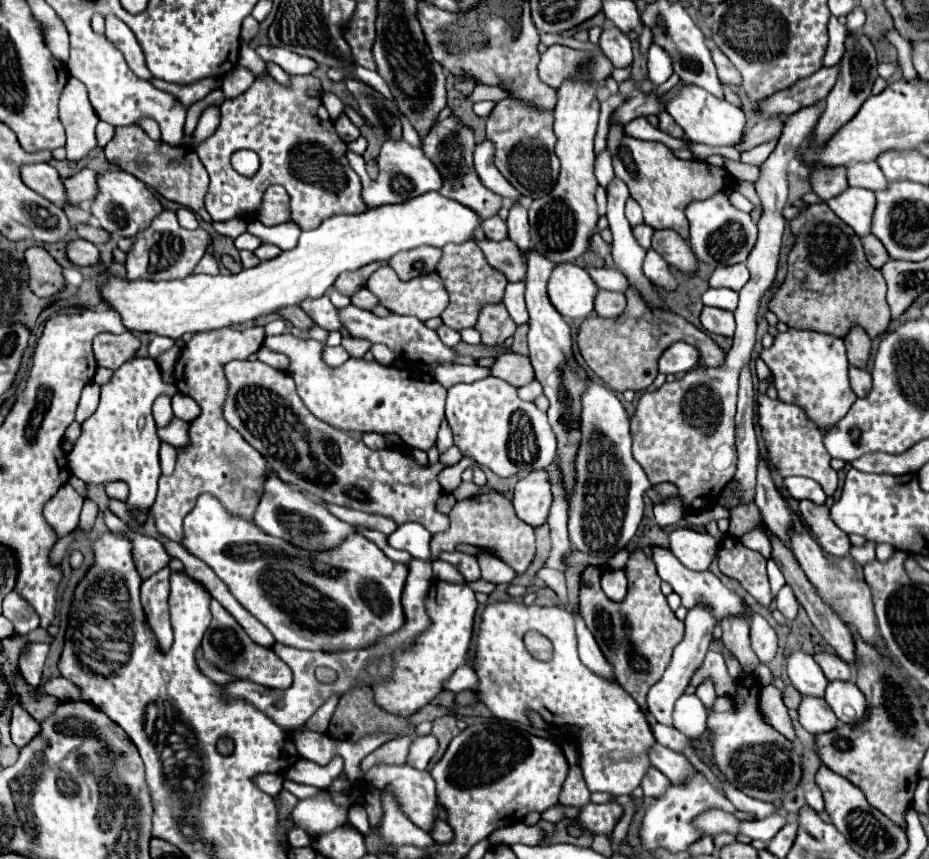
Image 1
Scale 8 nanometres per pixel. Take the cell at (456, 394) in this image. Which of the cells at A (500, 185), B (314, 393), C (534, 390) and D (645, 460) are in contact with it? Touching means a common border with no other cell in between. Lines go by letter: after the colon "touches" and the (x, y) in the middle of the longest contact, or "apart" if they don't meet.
A: apart
B: touches (444, 403)
C: touches (521, 398)
D: apart

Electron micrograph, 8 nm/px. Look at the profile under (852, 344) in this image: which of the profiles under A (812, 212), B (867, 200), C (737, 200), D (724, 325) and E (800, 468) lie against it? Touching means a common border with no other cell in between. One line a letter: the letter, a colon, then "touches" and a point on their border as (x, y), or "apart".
A: touches (858, 326)
B: apart
C: apart
D: apart
E: apart

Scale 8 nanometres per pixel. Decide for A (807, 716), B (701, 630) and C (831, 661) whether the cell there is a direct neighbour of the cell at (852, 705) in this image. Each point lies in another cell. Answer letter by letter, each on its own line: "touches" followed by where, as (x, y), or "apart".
A: touches (832, 710)
B: apart
C: touches (841, 679)

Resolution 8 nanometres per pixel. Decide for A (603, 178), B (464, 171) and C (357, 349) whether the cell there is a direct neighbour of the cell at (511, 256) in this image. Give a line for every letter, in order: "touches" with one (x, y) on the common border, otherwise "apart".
A: apart
B: apart
C: apart

